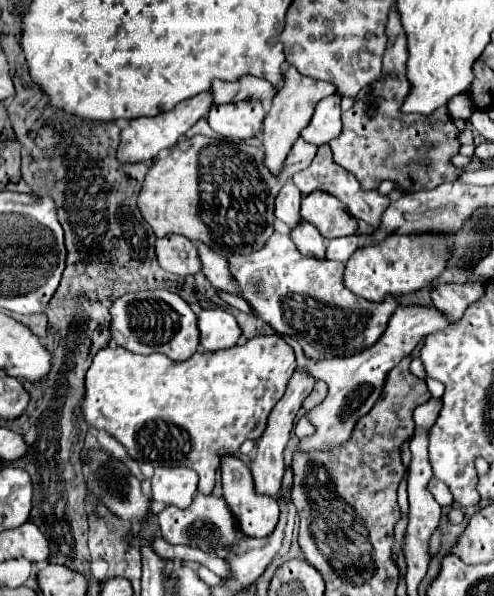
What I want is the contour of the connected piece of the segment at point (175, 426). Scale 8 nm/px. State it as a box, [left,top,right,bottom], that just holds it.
[83,335,297,495]

